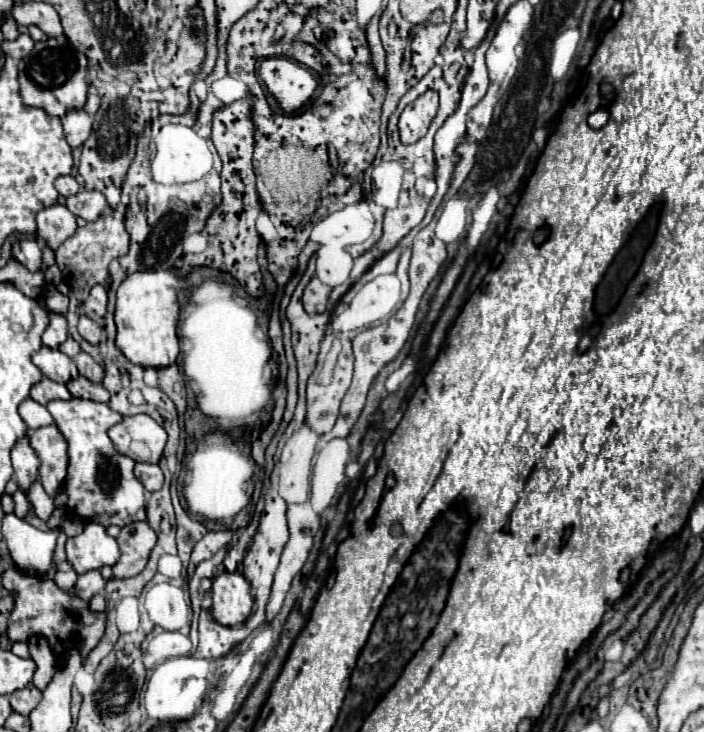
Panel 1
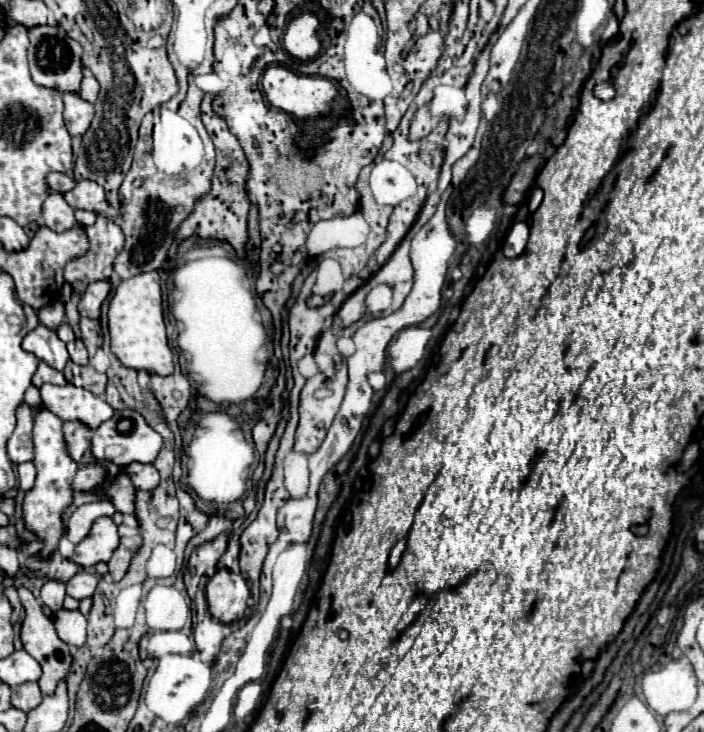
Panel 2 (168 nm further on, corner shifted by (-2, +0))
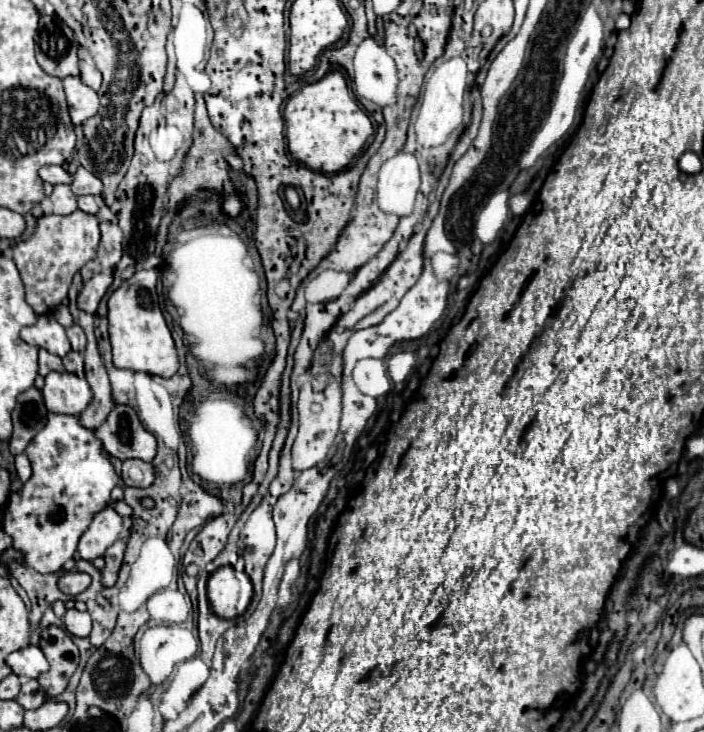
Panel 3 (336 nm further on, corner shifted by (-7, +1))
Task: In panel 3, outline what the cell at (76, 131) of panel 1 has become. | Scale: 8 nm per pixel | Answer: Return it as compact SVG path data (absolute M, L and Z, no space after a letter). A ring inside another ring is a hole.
M67 76L63 80L65 94L67 94L67 104L69 104L69 114L75 126L83 124L87 118L97 114L99 108L99 96L93 88L81 82L79 76Z

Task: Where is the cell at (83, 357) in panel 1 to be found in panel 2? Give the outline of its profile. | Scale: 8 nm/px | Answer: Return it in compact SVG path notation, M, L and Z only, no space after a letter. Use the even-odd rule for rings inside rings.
M76 339L74 343L68 343L68 353L76 365L88 365L88 353L86 353L86 347L80 339Z

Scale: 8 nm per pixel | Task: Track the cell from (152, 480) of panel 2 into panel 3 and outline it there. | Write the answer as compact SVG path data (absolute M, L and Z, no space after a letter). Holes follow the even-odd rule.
M125 460L121 478L125 486L137 486L137 488L147 488L155 480L155 470L149 462L143 460Z

